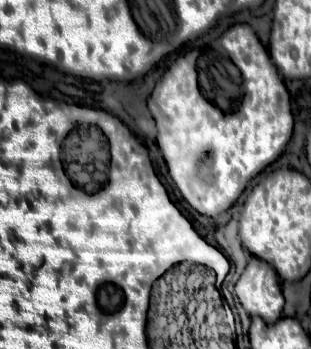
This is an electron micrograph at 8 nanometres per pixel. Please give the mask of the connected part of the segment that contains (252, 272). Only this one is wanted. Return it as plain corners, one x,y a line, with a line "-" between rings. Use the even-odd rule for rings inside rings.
252,257
236,281
236,297
248,315
258,315
268,323
274,323
282,315
284,297
278,281
278,273
266,261

